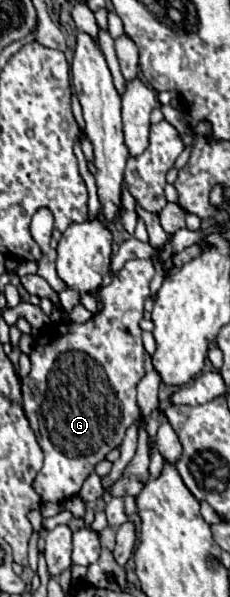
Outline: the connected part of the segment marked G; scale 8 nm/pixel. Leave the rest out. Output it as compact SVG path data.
M127 260L121 272L107 288L99 288L95 296L103 300L103 312L93 316L87 324L57 322L49 324L43 336L37 340L31 354L31 372L21 384L23 410L37 436L37 442L45 454L41 476L37 474L33 488L43 502L63 504L81 490L83 480L93 472L107 452L117 448L125 436L125 430L137 420L137 382L151 368L151 356L143 348L141 318L143 302L149 296L149 282L155 276L153 262Z

